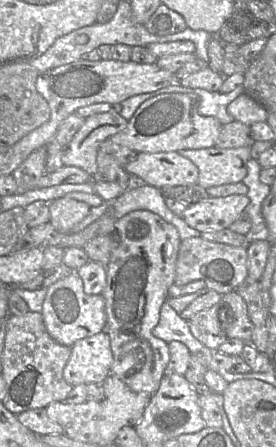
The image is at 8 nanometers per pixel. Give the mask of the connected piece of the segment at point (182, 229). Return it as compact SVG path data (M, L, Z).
M144 183L133 184L110 204L111 213L116 219L131 211L148 210L174 225L181 241L191 237L200 237L201 232L190 227L182 216L177 216L167 207L165 196L157 187Z

